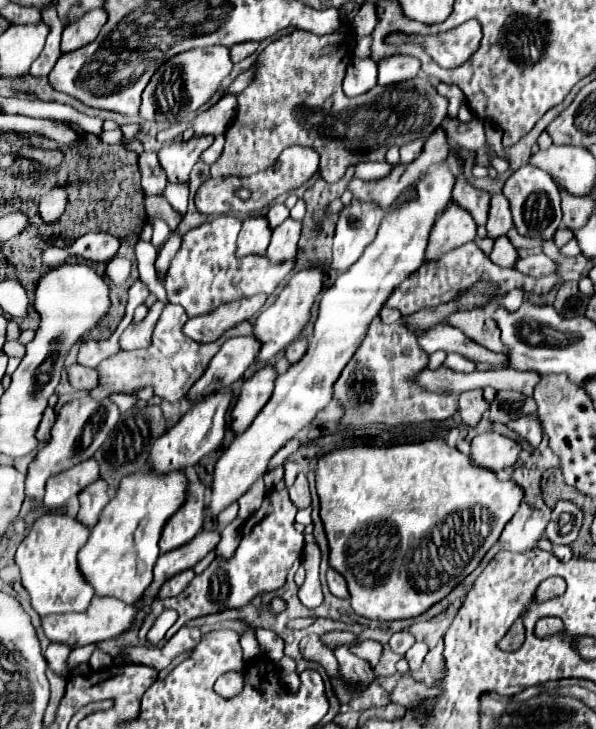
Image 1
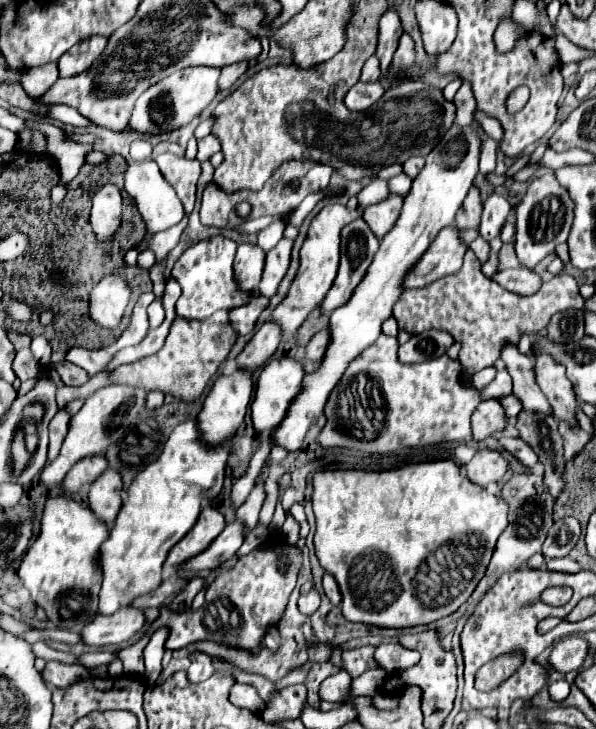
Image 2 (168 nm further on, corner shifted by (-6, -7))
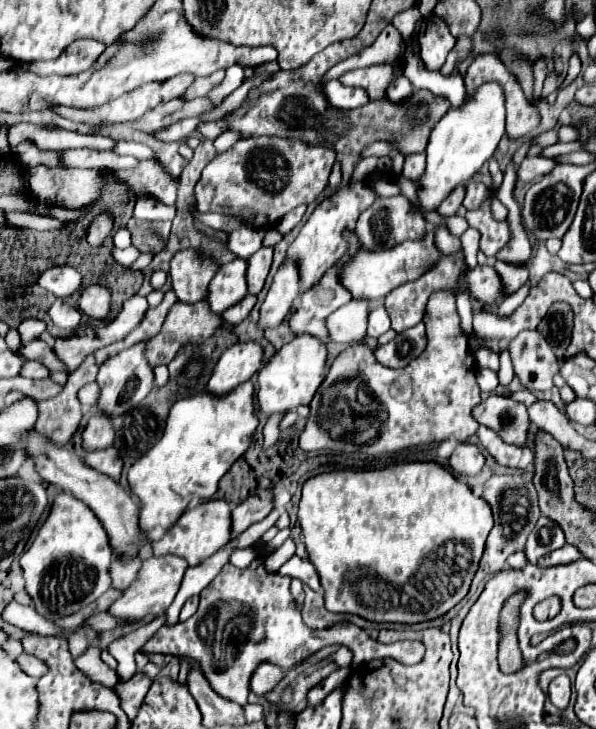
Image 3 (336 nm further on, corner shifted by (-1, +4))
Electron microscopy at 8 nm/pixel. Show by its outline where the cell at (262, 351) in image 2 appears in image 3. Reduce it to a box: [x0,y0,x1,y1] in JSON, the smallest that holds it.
[260,259,300,329]

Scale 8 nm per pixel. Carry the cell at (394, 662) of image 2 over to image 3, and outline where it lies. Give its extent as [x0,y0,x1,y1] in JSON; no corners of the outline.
[142,557,424,705]

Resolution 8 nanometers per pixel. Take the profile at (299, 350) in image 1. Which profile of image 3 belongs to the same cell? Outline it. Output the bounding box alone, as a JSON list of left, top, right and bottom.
[328,299,368,343]

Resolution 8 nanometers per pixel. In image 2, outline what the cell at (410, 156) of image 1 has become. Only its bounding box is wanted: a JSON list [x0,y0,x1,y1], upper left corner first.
[403,156,423,178]

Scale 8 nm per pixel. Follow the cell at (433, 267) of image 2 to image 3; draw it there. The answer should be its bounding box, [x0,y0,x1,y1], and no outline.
[338,231,442,299]

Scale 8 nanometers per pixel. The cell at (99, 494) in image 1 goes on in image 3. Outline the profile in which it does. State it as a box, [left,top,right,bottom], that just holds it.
[84,447,122,481]

